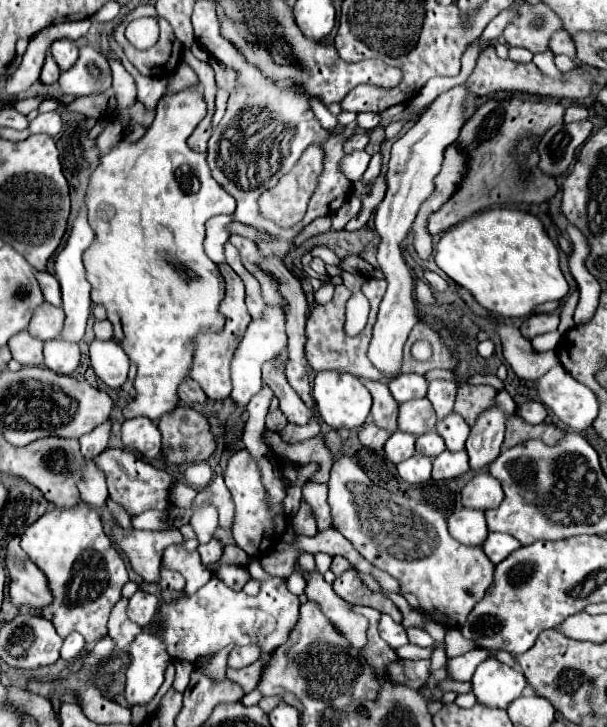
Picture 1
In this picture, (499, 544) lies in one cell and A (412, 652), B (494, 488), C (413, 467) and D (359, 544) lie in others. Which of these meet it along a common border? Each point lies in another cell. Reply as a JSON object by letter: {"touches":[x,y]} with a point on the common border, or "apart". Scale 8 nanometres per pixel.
{"A":"apart","B":"apart","C":"apart","D":{"touches":[487,556]}}

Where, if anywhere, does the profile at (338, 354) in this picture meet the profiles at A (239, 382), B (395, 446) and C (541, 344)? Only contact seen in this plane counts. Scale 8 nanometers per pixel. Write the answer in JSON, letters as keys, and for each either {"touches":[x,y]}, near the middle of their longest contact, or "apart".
{"A":"apart","B":"apart","C":"apart"}

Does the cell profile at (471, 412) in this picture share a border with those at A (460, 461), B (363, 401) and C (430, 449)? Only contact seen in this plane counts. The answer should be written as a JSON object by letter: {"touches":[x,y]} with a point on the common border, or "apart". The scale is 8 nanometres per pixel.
{"A":"apart","B":"apart","C":"apart"}

